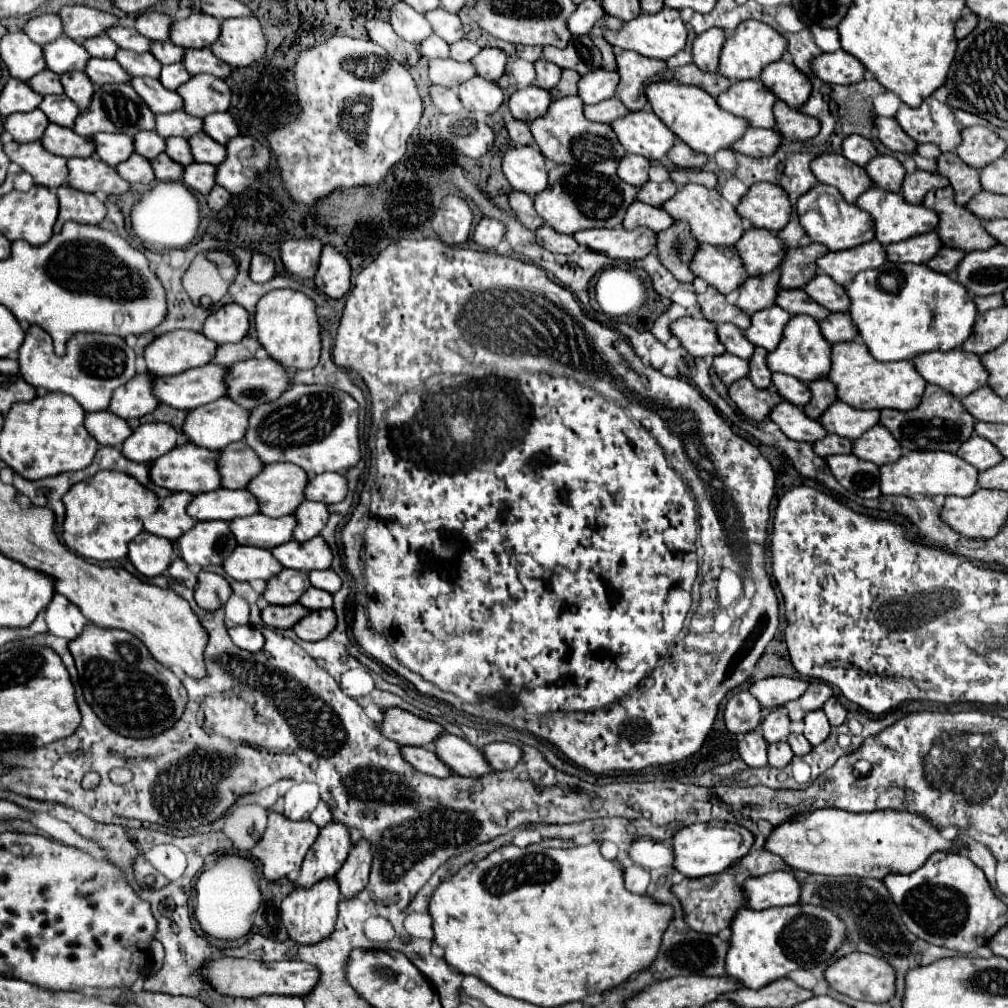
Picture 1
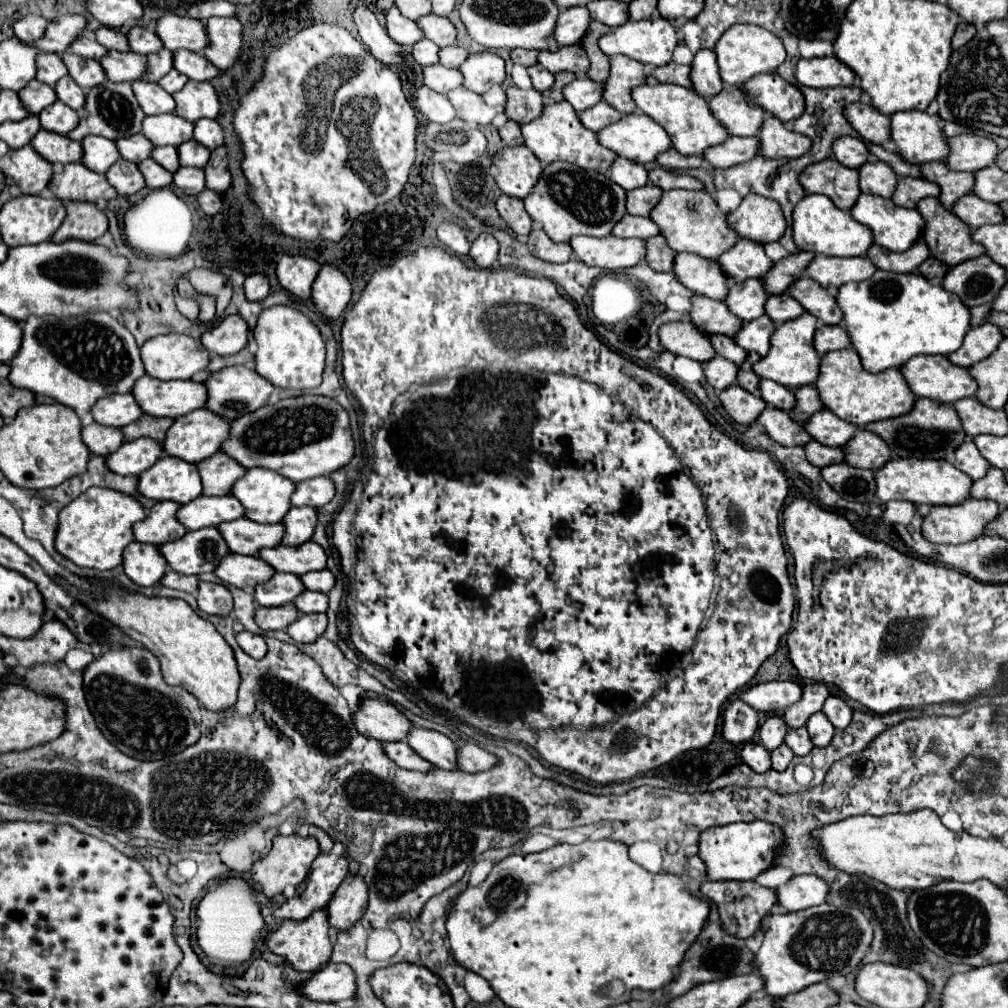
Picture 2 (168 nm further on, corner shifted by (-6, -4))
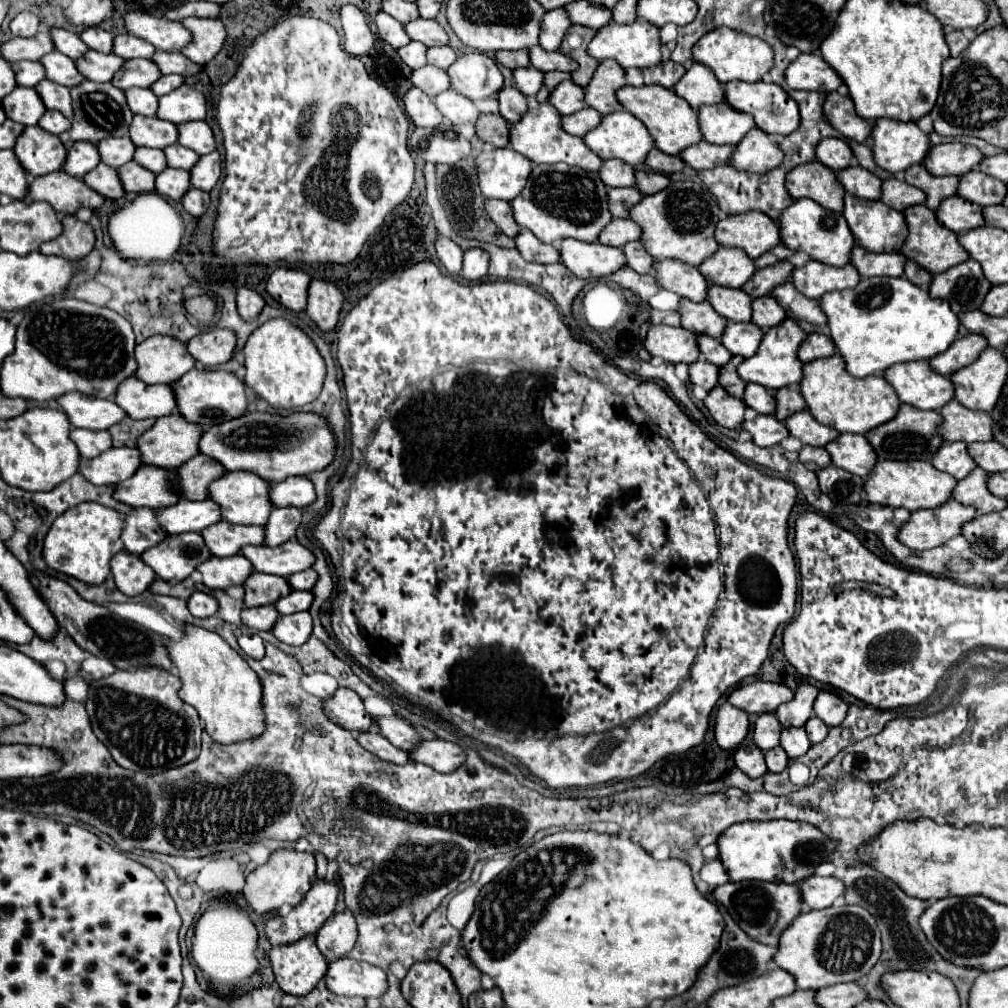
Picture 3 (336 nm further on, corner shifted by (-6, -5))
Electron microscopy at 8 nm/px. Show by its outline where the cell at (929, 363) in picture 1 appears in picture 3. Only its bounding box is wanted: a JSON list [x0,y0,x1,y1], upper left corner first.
[883,361,955,409]

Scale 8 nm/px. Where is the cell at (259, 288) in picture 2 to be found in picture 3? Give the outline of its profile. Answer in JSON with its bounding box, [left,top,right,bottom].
[237,289,265,321]

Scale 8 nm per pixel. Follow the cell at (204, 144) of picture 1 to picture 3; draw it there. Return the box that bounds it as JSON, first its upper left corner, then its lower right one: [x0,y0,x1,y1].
[163,145,199,171]

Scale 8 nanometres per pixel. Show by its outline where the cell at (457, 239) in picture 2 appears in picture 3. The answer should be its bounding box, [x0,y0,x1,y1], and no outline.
[435,239,463,277]

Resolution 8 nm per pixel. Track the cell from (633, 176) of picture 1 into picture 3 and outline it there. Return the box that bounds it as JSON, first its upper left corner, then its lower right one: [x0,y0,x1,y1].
[599,159,635,187]

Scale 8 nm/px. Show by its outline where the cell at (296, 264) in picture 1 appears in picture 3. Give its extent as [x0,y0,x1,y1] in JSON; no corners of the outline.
[267,267,311,311]

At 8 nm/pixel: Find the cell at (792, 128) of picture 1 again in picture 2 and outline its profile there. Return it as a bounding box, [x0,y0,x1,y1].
[759,116,813,158]

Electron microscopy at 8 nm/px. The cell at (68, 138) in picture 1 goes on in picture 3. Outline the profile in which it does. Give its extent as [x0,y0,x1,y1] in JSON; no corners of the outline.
[13,125,65,177]

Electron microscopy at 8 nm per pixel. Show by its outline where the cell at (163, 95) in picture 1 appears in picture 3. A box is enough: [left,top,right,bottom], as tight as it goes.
[125,87,157,115]

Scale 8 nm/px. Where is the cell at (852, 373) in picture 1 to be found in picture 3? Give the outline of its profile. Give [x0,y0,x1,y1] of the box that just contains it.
[801,355,899,435]

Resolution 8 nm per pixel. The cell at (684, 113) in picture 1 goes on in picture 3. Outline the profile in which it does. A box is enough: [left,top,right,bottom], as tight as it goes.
[617,85,701,155]

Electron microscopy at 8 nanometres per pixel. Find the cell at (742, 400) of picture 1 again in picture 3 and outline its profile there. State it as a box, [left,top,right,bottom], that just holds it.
[703,385,745,429]

